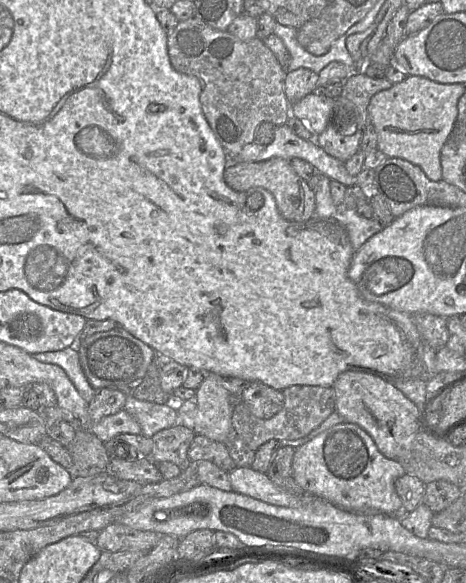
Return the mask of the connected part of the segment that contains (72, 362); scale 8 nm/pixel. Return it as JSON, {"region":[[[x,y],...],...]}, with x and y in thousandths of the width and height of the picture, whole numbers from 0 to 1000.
{"region":[[[150,593],[129,602],[77,605],[71,611],[86,621],[129,628],[176,683],[189,691],[200,684],[208,671],[195,662],[176,635],[163,593]]]}

